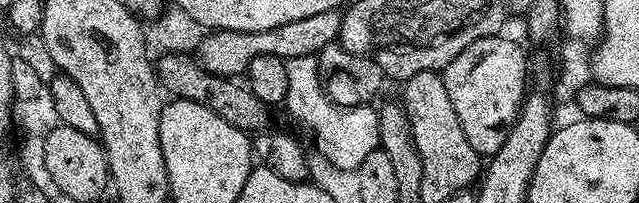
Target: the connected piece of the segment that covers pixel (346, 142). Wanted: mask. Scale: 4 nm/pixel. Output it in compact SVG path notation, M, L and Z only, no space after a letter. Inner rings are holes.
M316 55L307 57L295 57L287 62L287 97L283 104L284 110L289 110L289 115L297 123L302 123L313 134L313 143L317 151L333 167L341 171L356 172L359 165L367 158L367 153L378 150L380 141L380 121L378 112L372 106L340 107L335 105L325 96L325 90L321 87L321 78L317 72Z

